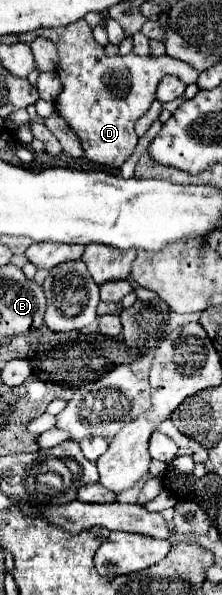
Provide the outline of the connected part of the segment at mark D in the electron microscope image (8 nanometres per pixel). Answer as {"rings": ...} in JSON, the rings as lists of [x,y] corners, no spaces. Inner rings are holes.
{"rings":[[[84,19],[74,22],[72,26],[60,26],[60,30],[34,30],[20,34],[18,42],[30,44],[38,36],[54,42],[60,56],[56,72],[62,82],[62,92],[56,98],[54,108],[80,138],[84,156],[94,164],[120,168],[132,156],[138,144],[134,124],[156,100],[156,88],[162,76],[170,72],[186,84],[194,84],[198,78],[194,68],[166,54],[158,58],[136,54],[106,56],[104,46],[94,40],[92,30]]]}

